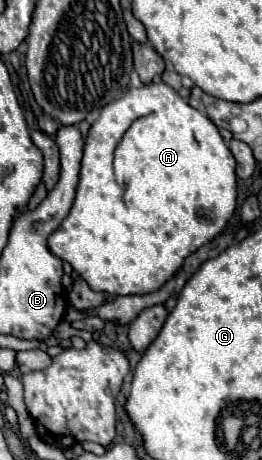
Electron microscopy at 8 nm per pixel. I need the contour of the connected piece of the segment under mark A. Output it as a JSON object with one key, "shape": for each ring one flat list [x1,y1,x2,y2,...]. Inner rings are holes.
{"shape":[[161,80,145,84,143,88,129,88,121,100,113,102,113,130,89,130,77,196,69,216,49,236,49,250,69,262,95,292,137,296,157,292,173,278,187,256,211,242,228,225,237,208,235,170,235,158,217,126,187,102,183,104,183,112,177,112,177,92,173,88],[93,156,113,156,115,178,113,172,105,172,105,176,93,172]]}

